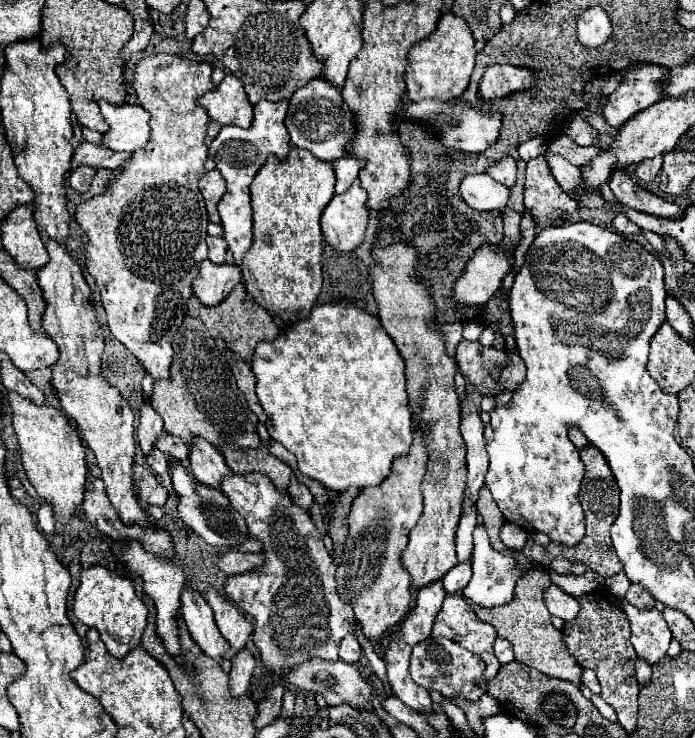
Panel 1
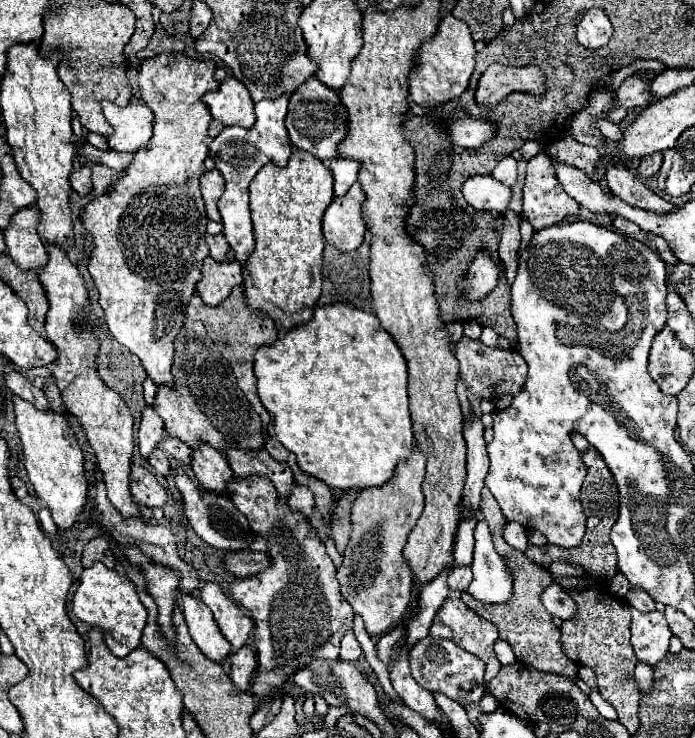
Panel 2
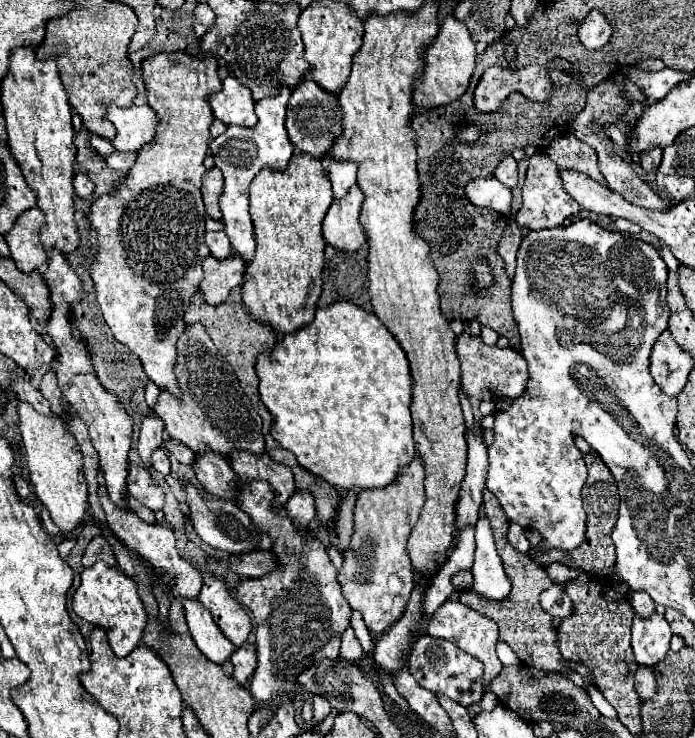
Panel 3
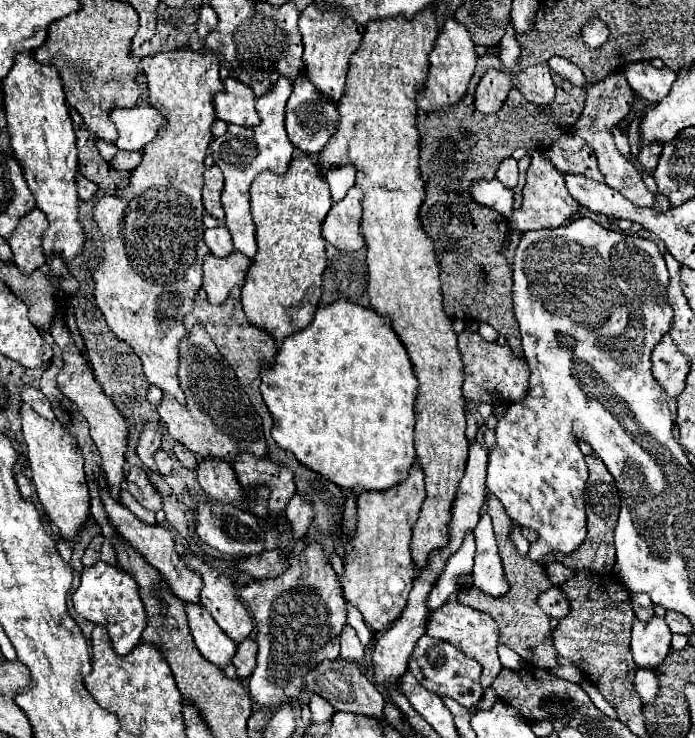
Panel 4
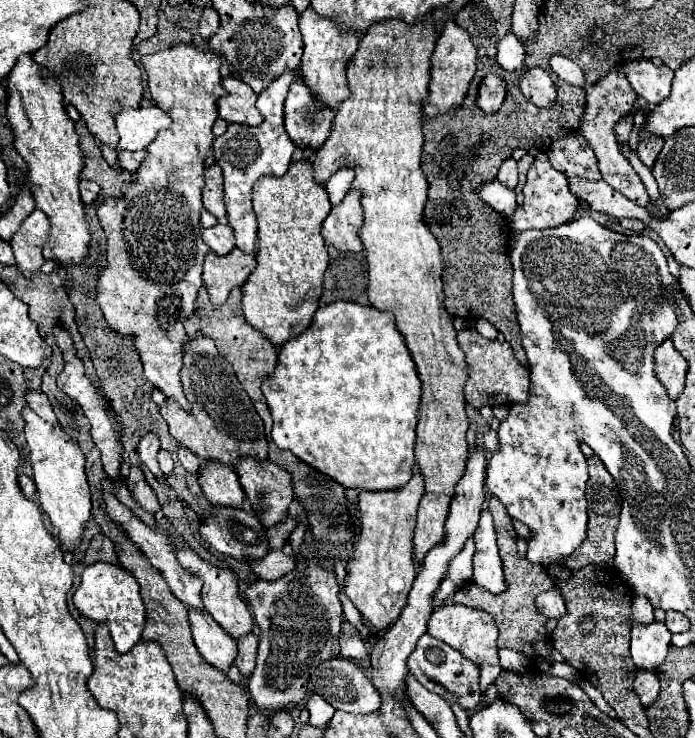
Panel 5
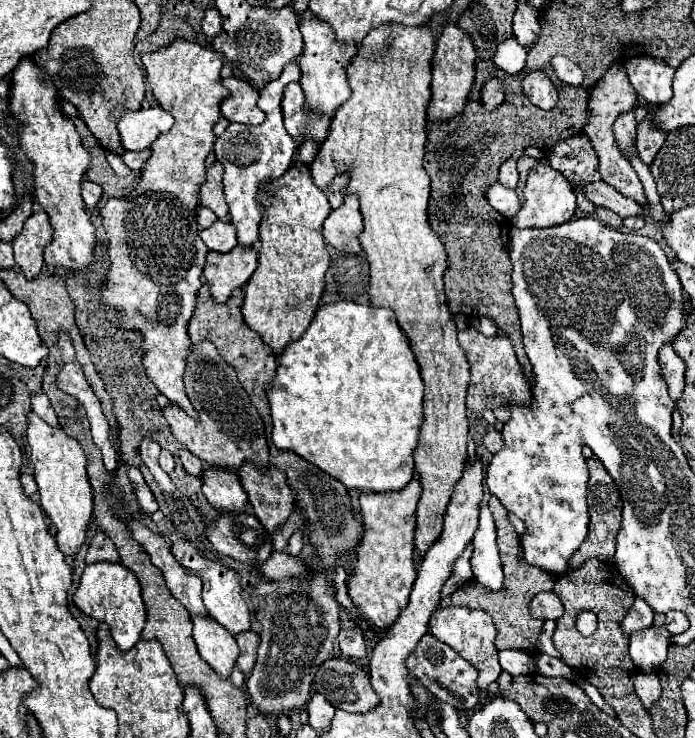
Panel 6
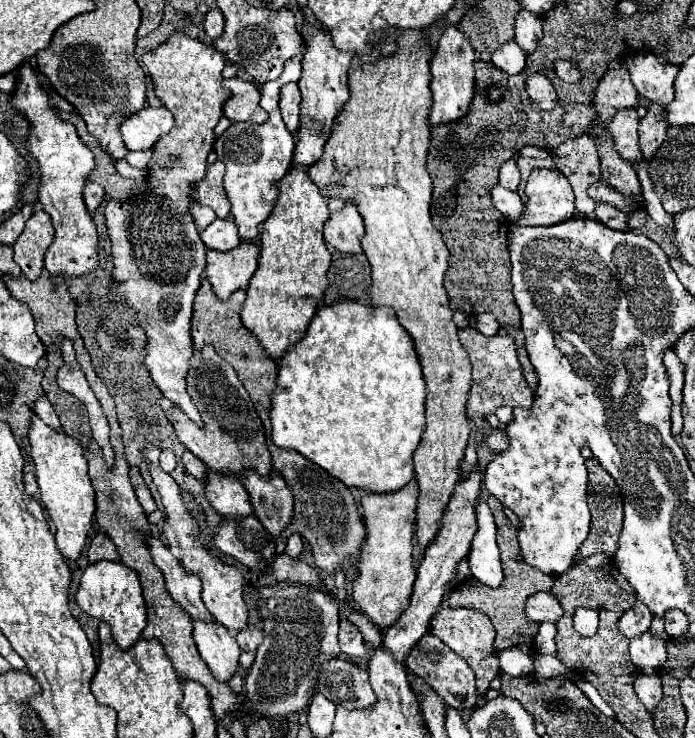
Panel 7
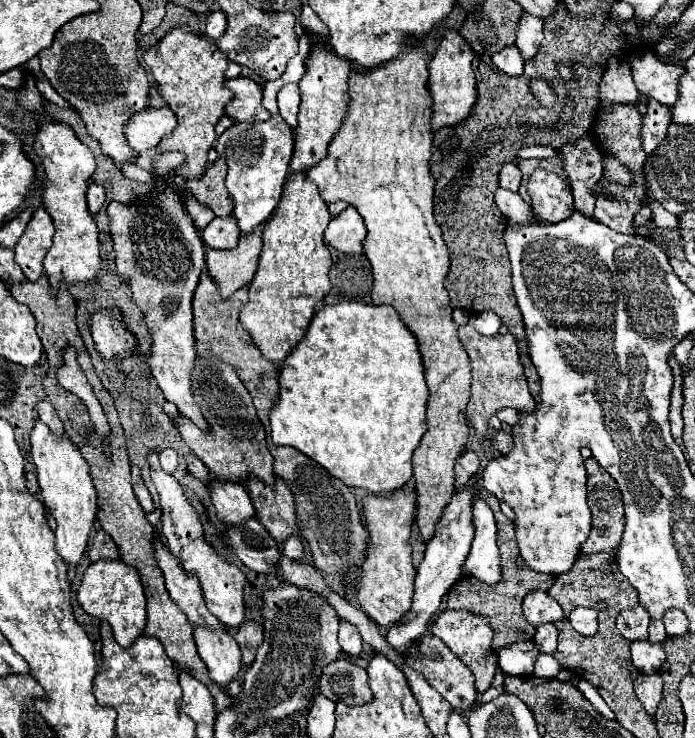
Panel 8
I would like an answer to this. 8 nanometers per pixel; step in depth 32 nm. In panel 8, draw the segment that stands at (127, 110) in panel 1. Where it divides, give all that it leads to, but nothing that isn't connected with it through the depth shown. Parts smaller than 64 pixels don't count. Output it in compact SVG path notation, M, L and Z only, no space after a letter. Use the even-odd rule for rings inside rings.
M146 108L124 124L124 136L132 150L142 152L154 148L172 128L176 128L176 116L170 108Z

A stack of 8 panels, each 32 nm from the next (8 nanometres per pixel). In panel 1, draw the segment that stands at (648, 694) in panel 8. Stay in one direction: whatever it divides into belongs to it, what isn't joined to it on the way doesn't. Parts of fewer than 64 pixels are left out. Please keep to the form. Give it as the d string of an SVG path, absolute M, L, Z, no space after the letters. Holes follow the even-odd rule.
M636 660L636 680L638 680L640 686L650 680L650 674L652 674L650 664L646 664L644 660Z

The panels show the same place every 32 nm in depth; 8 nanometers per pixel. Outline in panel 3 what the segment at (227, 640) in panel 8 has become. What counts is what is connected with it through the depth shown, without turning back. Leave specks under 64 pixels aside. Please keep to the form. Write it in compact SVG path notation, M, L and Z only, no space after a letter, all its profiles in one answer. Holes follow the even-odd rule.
M180 598L180 602L184 606L186 622L188 622L192 640L196 642L198 650L208 660L212 660L216 664L224 664L232 656L234 648L232 648L232 644L228 644L228 638L216 626L210 610L200 600Z

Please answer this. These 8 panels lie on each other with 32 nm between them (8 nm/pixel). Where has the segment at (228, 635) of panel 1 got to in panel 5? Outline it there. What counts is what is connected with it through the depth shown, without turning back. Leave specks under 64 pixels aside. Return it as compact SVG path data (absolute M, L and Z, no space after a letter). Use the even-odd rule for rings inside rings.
M184 548L178 554L178 560L184 568L192 570L196 576L202 578L204 582L204 588L202 588L202 602L204 602L204 608L212 614L212 618L234 638L242 638L244 634L250 634L252 628L254 628L254 620L248 612L248 606L244 604L244 600L240 598L240 592L238 592L238 582L236 582L236 576L230 572L230 570L222 570L222 568L216 568L212 564L208 564L206 560L202 560L200 556L196 556L196 552L192 552L190 548Z

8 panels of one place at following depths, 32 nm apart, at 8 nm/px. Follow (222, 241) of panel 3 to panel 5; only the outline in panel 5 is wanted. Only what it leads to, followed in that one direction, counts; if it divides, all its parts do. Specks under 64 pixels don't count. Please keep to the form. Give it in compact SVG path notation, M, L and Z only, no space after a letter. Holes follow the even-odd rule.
M218 224L214 228L206 228L202 232L202 240L218 256L226 256L226 254L230 254L234 250L232 230L228 228L228 224Z

